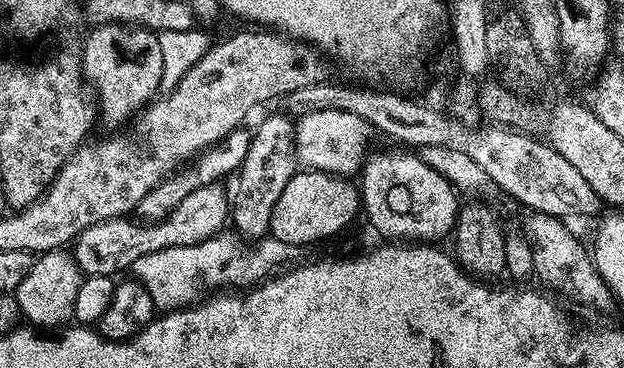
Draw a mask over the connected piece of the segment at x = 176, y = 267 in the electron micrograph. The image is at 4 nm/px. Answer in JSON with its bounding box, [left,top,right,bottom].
[131,235,303,311]

